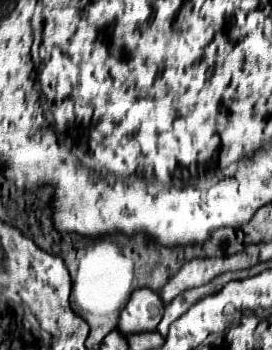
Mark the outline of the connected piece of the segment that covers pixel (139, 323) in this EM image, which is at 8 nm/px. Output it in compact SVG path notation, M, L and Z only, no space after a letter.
M140 288L132 292L130 302L120 314L118 330L122 334L134 334L134 332L148 332L156 330L160 318L164 314L164 302L160 296L148 288Z

